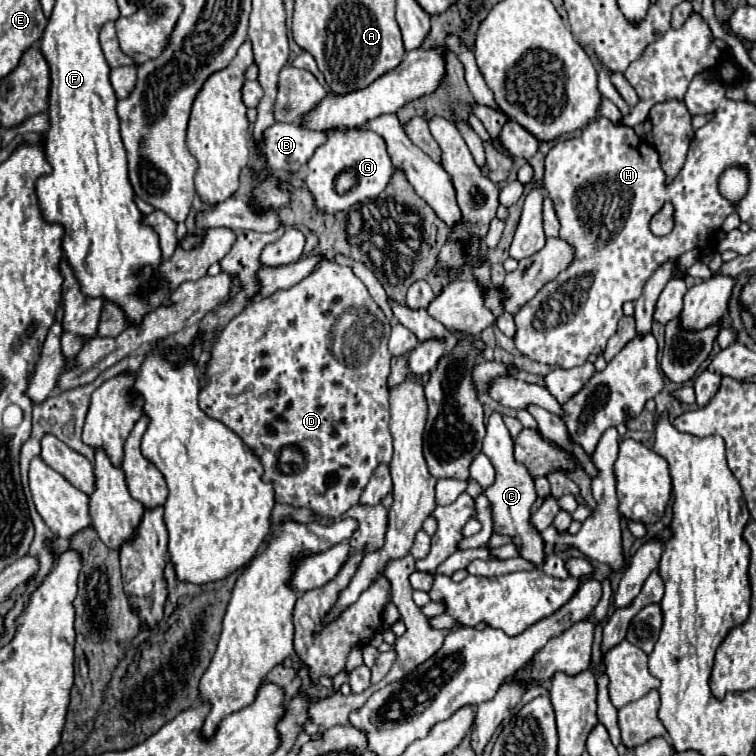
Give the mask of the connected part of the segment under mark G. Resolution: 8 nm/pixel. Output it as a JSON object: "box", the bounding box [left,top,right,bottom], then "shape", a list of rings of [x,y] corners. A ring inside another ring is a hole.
{"box":[305,127,395,213],"shape":[[[355,127],[331,133],[327,141],[317,147],[307,163],[305,185],[315,197],[315,205],[323,213],[339,213],[355,203],[373,199],[383,193],[391,181],[393,169],[395,167],[391,163],[383,137],[379,137],[375,131]]]}

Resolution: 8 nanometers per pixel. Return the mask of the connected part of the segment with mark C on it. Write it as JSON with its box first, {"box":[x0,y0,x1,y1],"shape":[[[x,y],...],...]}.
{"box":[483,413,545,567],"shape":[[[493,413],[489,417],[487,435],[483,439],[483,453],[491,459],[491,463],[495,467],[495,483],[485,489],[485,495],[491,503],[493,531],[499,535],[511,537],[513,545],[517,547],[519,557],[523,557],[525,561],[529,561],[535,567],[541,567],[543,559],[545,559],[545,543],[541,539],[539,531],[531,525],[531,507],[537,499],[537,491],[535,491],[533,477],[529,475],[527,467],[517,463],[513,457],[513,441],[511,441],[511,435],[499,413]]]}

